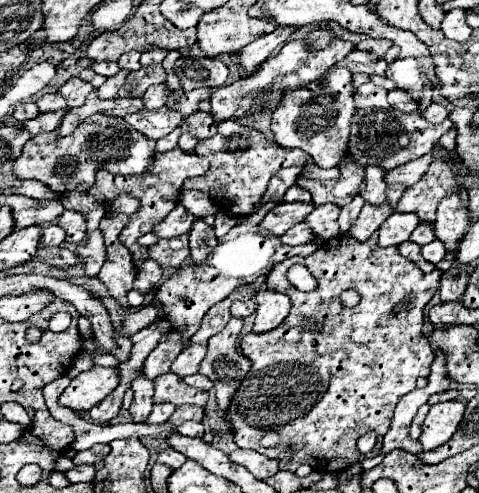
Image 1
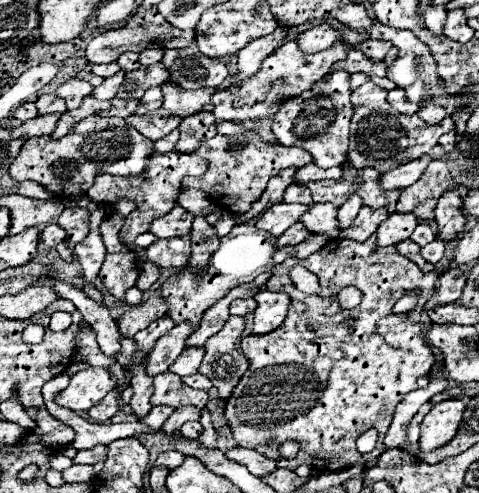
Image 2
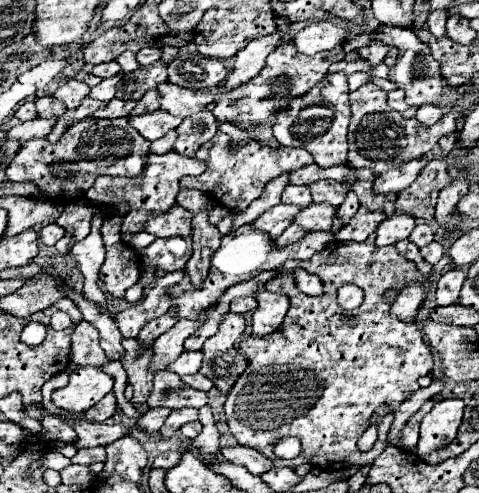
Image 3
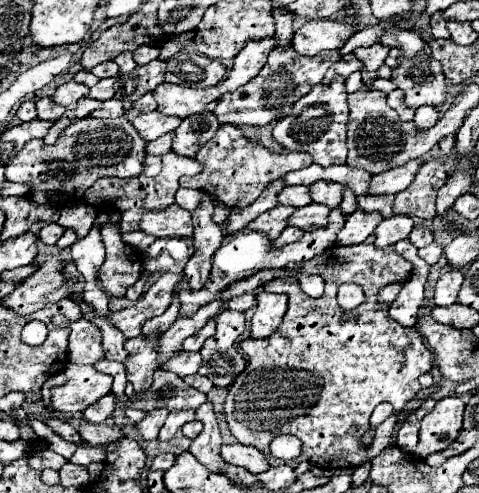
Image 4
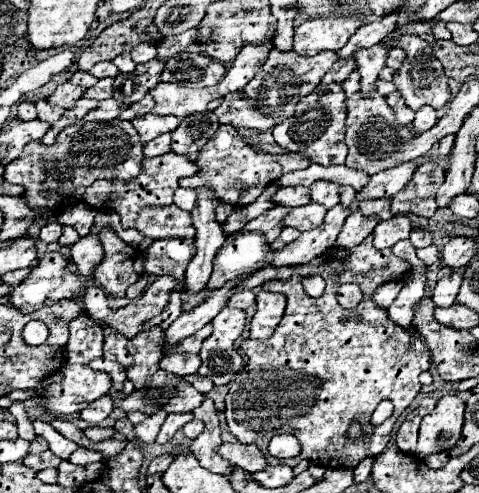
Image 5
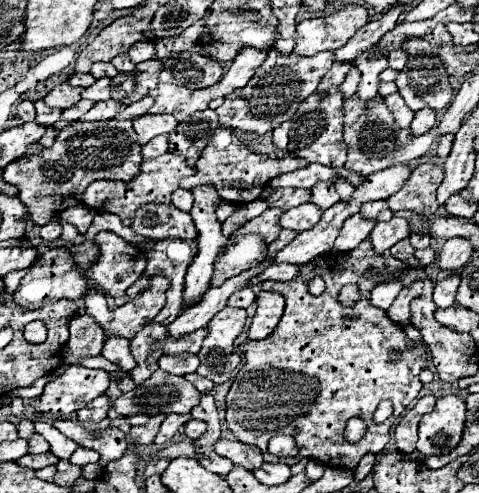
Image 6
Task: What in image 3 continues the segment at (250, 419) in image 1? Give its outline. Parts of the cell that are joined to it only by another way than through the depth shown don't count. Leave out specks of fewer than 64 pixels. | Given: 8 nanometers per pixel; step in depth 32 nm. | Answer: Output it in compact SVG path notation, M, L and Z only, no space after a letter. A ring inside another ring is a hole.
M376 234L368 236L364 242L338 242L338 240L334 240L334 242L328 244L322 252L314 254L310 260L304 260L304 262L292 262L292 260L288 260L284 266L278 268L278 276L274 276L272 280L266 282L266 290L272 290L272 292L284 292L284 294L290 296L290 310L288 310L284 322L282 322L282 326L280 326L276 332L272 332L272 334L268 334L268 336L262 336L262 338L258 338L258 336L248 336L248 338L244 338L244 340L240 342L240 348L244 350L244 356L246 356L246 360L248 360L248 368L244 370L244 374L240 376L240 380L236 382L236 386L232 388L232 394L228 394L226 404L224 404L224 410L226 410L226 422L228 422L230 432L234 434L234 438L238 440L240 446L256 448L258 452L266 454L270 460L276 460L274 444L276 444L278 440L286 438L286 436L296 436L296 438L302 442L302 452L298 454L298 458L290 460L288 466L290 466L290 468L296 468L296 466L308 462L308 464L312 464L314 468L320 468L320 470L344 470L344 468L352 468L352 466L366 466L366 464L370 464L376 456L380 456L380 452L384 452L384 448L388 446L388 444L386 444L386 436L388 436L388 430L390 430L392 420L394 420L392 414L386 414L386 416L376 424L376 428L378 428L378 442L374 444L374 448L372 448L370 452L360 452L358 446L356 446L356 440L364 434L364 430L368 430L370 420L372 420L376 408L380 408L380 406L390 406L390 408L394 410L394 408L398 408L398 406L406 400L408 394L412 394L414 390L420 388L420 386L418 386L418 378L424 376L424 374L430 374L430 370L432 370L432 366L434 366L434 356L432 356L432 352L430 352L430 346L424 344L420 324L416 324L416 322L402 322L400 318L396 318L396 316L390 314L392 300L386 300L384 292L390 290L390 288L400 290L400 288L406 288L406 286L410 286L410 284L414 284L414 282L420 282L420 284L424 286L424 290L430 292L432 274L422 276L420 270L416 268L416 264L410 262L410 260L406 260L404 256L400 256L400 254L396 252L394 246L378 248L378 246L374 244L374 240L376 240ZM294 266L304 266L308 272L320 276L322 286L324 286L324 294L322 294L322 296L306 296L306 294L302 294L302 292L296 288L294 278L292 278L292 270L294 270ZM342 282L346 282L346 284L356 284L356 286L360 286L360 288L364 290L364 302L362 302L356 310L344 310L344 312L342 312L342 308L338 306L338 302L336 302L336 292L338 292L338 288L342 286Z

